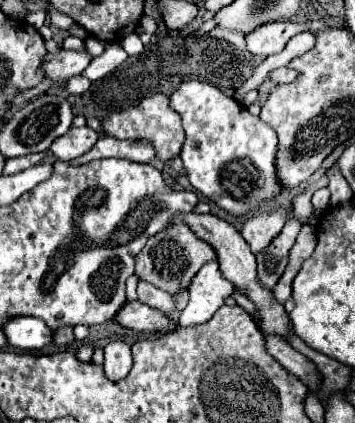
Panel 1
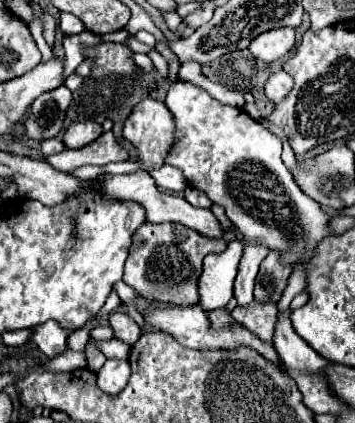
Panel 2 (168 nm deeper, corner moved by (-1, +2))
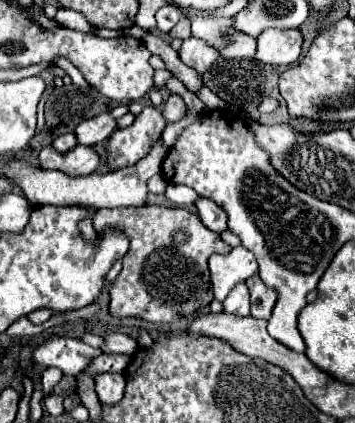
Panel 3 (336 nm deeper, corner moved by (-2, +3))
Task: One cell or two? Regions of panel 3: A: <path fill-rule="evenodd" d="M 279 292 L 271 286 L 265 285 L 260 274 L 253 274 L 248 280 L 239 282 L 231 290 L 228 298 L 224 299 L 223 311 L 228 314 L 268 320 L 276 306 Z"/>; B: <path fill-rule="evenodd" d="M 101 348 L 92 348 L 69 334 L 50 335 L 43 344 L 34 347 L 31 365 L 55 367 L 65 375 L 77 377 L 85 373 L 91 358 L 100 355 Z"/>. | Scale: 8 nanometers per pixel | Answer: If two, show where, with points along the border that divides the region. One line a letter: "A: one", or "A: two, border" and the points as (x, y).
A: two, border (245, 280), (249, 292), (251, 314)
B: one

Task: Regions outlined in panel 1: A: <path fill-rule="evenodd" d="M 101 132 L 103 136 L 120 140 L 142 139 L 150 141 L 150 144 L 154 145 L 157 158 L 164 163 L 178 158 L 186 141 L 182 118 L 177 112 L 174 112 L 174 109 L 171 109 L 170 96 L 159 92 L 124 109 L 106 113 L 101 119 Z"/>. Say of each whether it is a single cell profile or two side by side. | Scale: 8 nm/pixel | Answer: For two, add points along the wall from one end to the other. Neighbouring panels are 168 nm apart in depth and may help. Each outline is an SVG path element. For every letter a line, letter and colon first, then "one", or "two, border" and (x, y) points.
A: one

